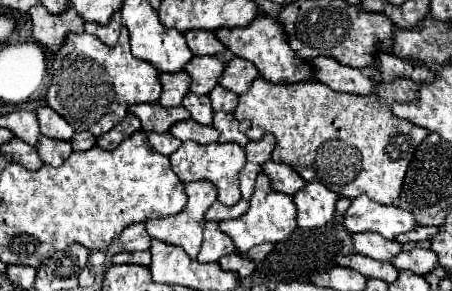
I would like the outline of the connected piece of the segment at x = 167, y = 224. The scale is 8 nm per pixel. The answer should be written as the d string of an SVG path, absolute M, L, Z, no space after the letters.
M195 181L195 183L183 183L185 193L189 197L185 209L177 215L165 217L165 219L149 219L145 221L145 229L153 239L181 245L191 259L197 257L201 249L201 233L205 225L205 211L213 205L217 199L217 189L211 181Z

